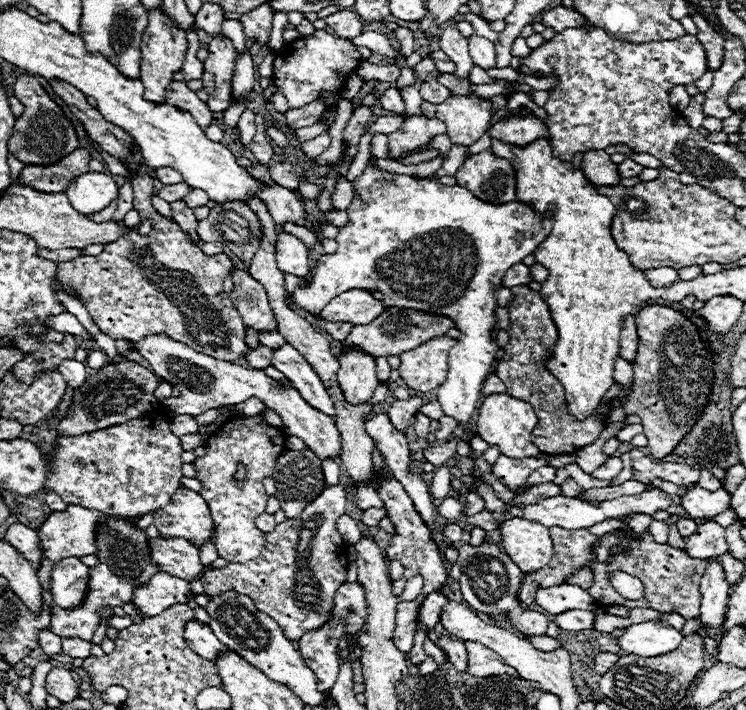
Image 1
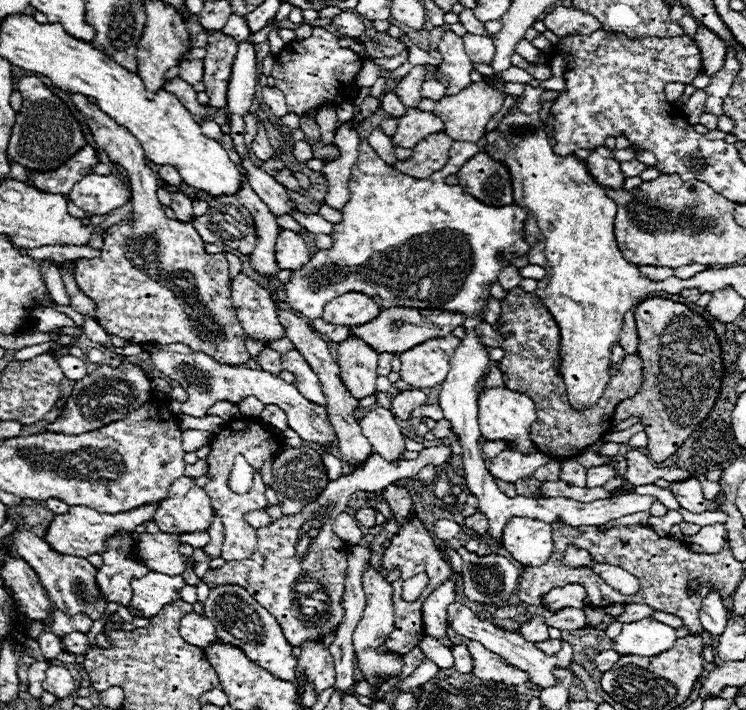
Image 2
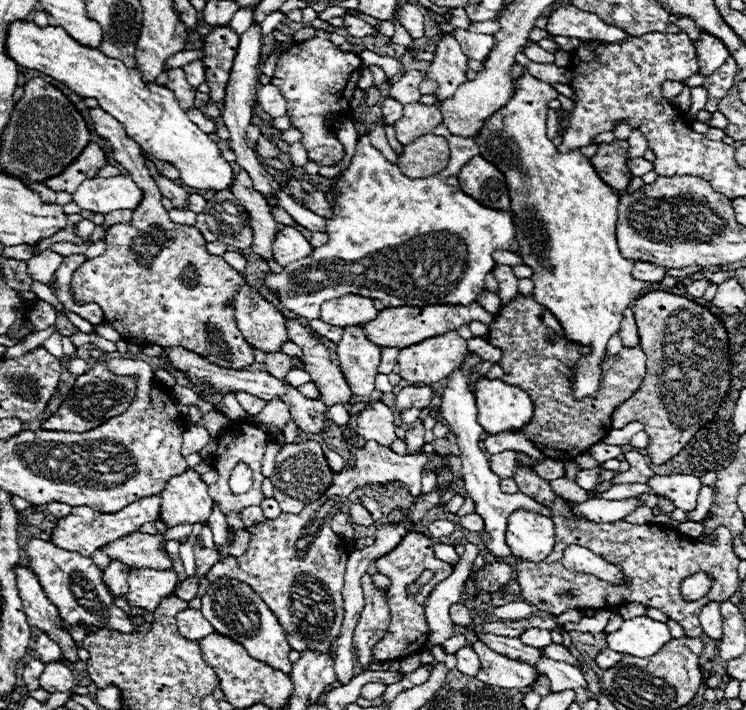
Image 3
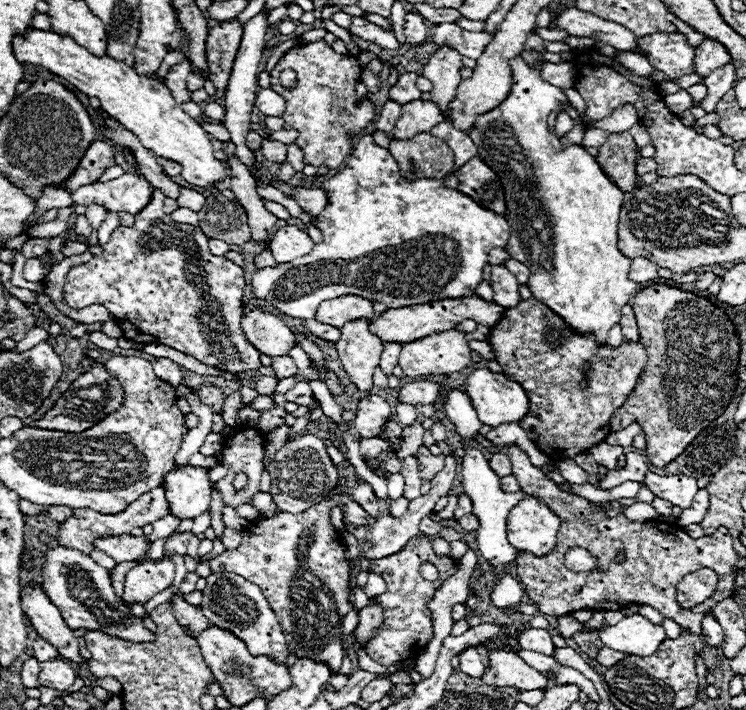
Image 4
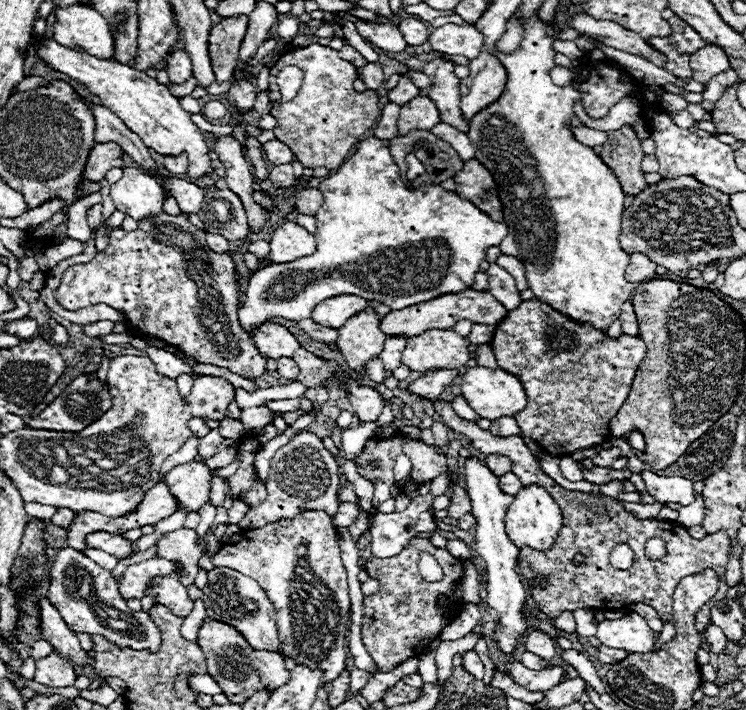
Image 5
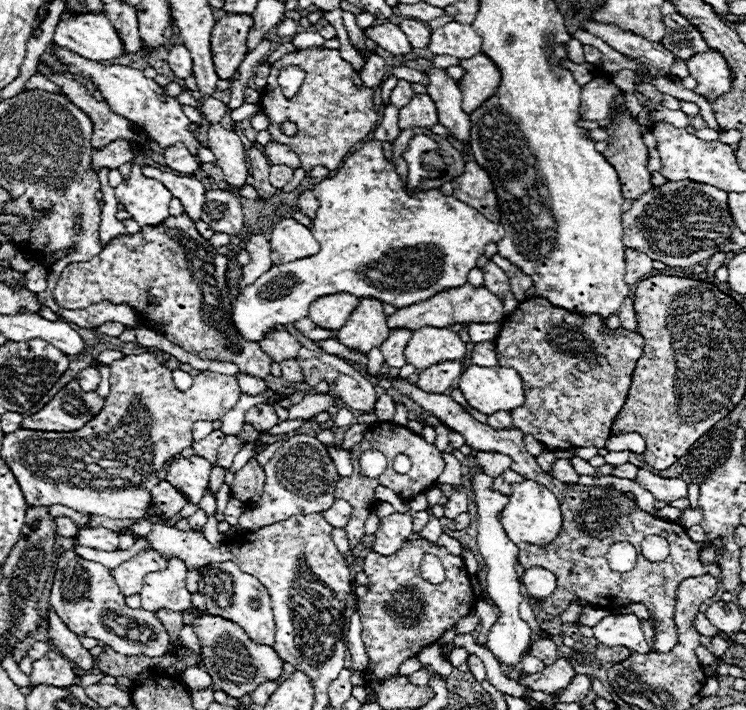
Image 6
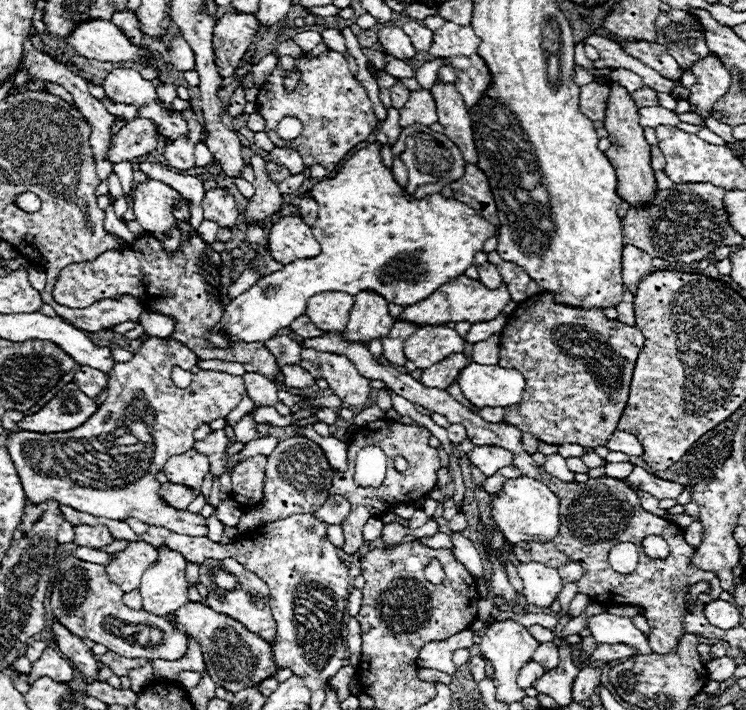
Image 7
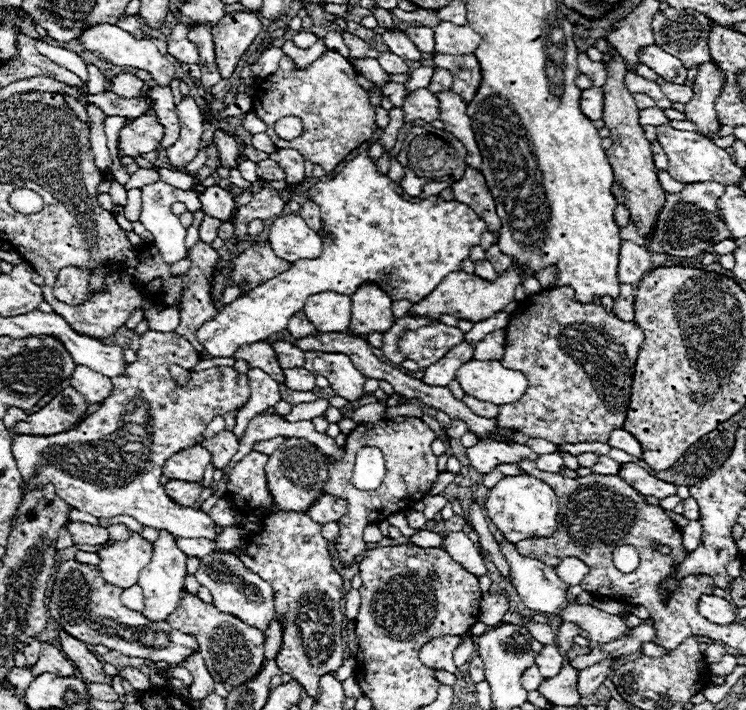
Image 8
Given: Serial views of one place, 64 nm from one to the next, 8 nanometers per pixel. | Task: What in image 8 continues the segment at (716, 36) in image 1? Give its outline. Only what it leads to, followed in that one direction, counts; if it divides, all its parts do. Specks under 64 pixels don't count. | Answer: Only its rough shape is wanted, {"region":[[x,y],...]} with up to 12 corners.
{"region":[[702,64],[686,102],[686,120],[718,138],[722,126],[714,100],[724,76],[716,64]]}

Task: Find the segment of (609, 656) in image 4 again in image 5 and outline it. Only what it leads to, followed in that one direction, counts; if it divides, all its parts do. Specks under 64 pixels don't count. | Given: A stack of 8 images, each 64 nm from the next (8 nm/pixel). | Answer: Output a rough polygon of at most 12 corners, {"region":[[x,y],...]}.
{"region":[[608,646],[598,648],[598,660],[616,664],[628,656],[626,650]]}

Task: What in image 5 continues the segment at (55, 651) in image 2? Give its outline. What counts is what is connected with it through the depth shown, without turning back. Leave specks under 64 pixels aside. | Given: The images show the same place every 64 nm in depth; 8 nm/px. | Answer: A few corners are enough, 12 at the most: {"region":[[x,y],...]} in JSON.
{"region":[[46,640],[34,642],[30,658],[46,658],[54,652]]}

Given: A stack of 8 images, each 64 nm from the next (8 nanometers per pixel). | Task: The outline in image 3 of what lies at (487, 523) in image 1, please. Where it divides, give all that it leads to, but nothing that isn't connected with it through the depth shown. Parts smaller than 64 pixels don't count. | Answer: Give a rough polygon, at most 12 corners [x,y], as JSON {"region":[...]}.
{"region":[[478,514],[460,518],[460,526],[470,532],[482,532],[484,520]]}

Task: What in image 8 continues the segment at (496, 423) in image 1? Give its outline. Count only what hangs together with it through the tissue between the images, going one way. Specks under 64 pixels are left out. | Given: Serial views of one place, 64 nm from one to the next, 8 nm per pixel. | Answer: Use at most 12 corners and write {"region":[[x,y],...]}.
{"region":[[500,360],[456,370],[466,394],[498,406],[518,402],[526,376]]}

